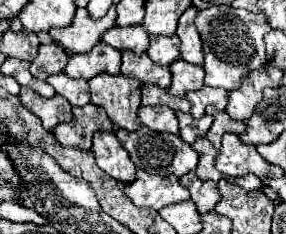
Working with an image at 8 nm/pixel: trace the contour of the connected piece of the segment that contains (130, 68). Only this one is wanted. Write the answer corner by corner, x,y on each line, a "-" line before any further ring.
123,51
123,65
121,65
121,73
127,77
135,77
145,85
157,85
167,89
171,85
171,71
169,67
161,67
155,65
147,53
143,55
135,55
131,51

